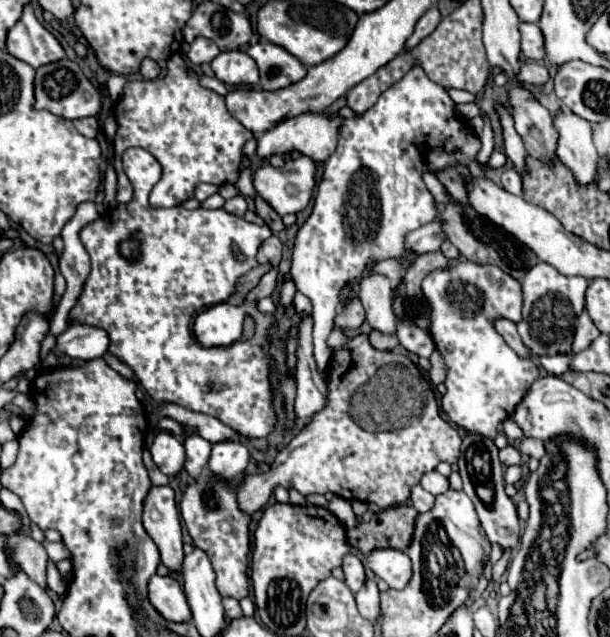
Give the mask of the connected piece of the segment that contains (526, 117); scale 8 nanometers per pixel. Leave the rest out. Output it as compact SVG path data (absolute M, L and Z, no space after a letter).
M513 87L509 101L515 129L523 137L527 155L551 161L551 157L555 157L555 127L551 125L551 113L523 87Z

